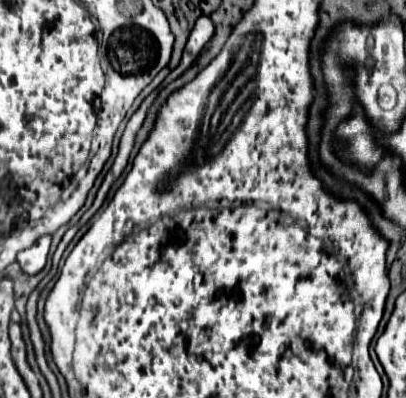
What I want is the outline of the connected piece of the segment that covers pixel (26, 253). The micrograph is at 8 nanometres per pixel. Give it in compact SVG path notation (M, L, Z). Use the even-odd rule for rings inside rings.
M43 235L39 237L29 249L23 249L19 255L17 255L17 261L21 265L21 269L29 275L35 275L39 273L45 263L47 263L47 255L49 255L49 245L51 245L51 237L49 235Z

